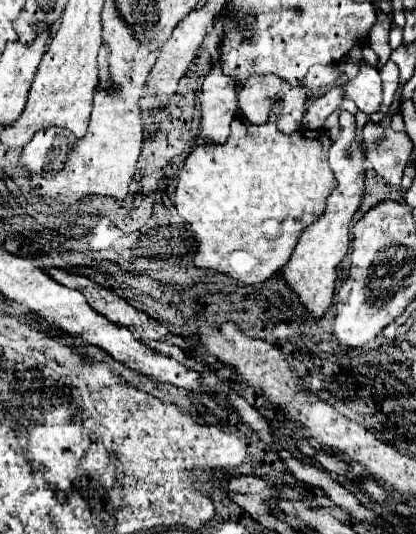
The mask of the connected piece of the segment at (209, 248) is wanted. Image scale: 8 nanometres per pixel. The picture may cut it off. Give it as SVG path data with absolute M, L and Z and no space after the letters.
M239 116L225 144L197 144L179 172L175 192L175 208L195 236L193 264L231 276L245 286L261 284L279 272L289 262L301 232L325 212L327 194L333 190L333 170L327 164L329 146L331 140L323 130L281 134L273 118L265 126L253 126Z

